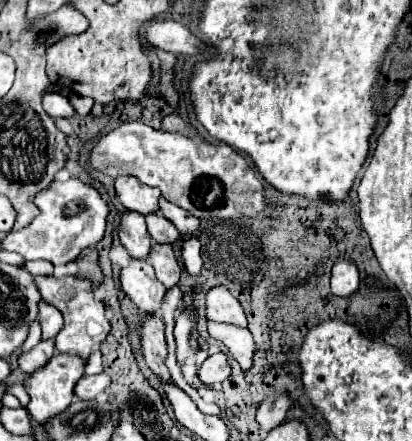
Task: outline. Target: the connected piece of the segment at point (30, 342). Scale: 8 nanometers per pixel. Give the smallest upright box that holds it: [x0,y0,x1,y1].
[22,320,41,353]

